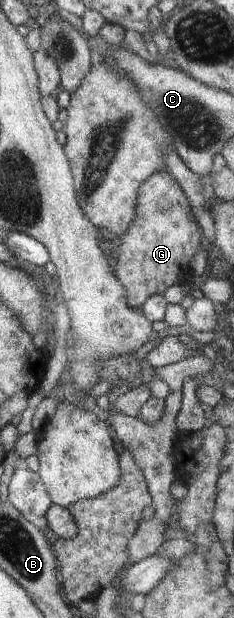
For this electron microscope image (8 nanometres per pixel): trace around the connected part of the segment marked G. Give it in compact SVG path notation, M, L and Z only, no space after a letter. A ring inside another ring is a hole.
M156 172L146 182L140 184L136 198L136 218L128 226L126 234L117 238L118 248L113 255L116 267L113 268L114 276L128 292L128 306L142 309L142 304L153 295L163 295L166 288L172 285L180 285L189 280L191 268L190 258L201 248L201 229L192 213L189 201L181 190L178 182L168 172ZM159 200L165 200L169 209L160 209Z

